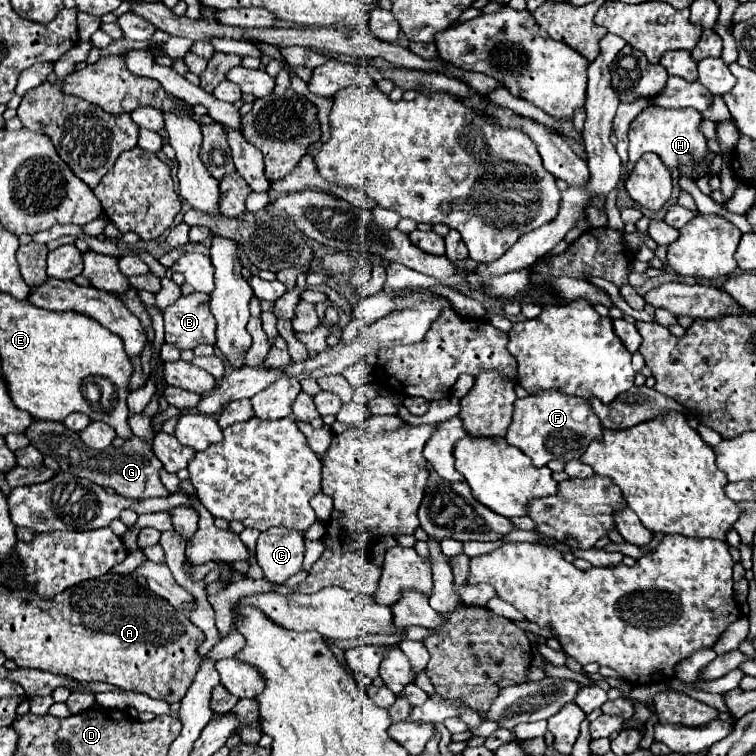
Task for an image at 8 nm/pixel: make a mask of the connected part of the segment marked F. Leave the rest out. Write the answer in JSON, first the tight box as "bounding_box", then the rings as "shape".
{"bounding_box":[507,392,601,466],"shape":[[[541,392],[539,396],[527,396],[515,400],[513,420],[507,428],[507,444],[517,446],[527,454],[535,466],[545,466],[551,460],[579,458],[593,438],[601,438],[599,418],[593,414],[587,400],[577,396],[563,396],[561,392]]]}

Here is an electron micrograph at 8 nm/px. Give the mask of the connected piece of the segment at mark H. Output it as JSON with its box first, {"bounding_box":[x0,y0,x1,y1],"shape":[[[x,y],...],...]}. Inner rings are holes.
{"bounding_box":[627,106,713,168],"shape":[[[647,106],[639,116],[631,122],[628,131],[629,148],[627,168],[631,166],[645,154],[645,152],[655,152],[667,168],[693,168],[701,166],[707,162],[713,152],[707,146],[707,138],[701,132],[701,122],[703,116],[695,112],[693,108],[679,108],[679,110],[667,110],[661,106]]]}

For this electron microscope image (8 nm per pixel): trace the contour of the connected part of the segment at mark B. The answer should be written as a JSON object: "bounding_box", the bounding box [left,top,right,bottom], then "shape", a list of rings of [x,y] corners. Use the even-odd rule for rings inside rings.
{"bounding_box":[165,294,215,350],"shape":[[[207,294],[181,296],[165,308],[165,342],[179,350],[193,350],[199,344],[215,342],[215,318],[207,308]]]}

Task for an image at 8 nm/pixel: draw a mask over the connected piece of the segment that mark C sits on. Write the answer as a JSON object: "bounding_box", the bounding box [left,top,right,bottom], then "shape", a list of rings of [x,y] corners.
{"bounding_box":[257,528,303,582],"shape":[[[269,528],[257,540],[257,564],[269,582],[285,582],[303,568],[303,534],[287,528]]]}

